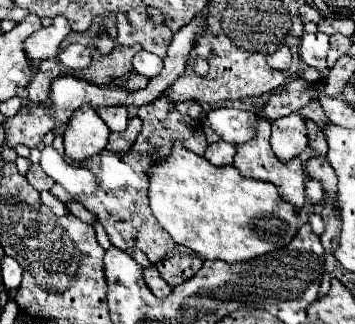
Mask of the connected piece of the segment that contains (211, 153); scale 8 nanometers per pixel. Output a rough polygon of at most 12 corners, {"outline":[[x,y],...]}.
{"outline":[[217,141],[207,147],[205,159],[213,165],[231,165],[235,145]]}

